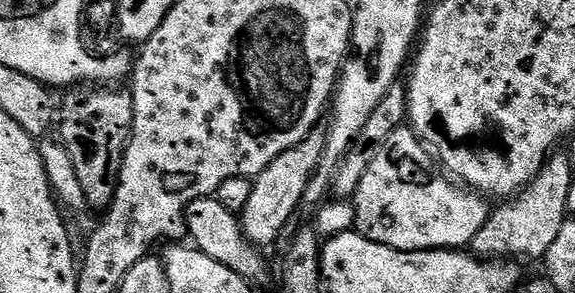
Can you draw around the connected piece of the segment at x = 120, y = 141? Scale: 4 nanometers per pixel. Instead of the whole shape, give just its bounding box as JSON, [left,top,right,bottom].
[59,86,133,210]

